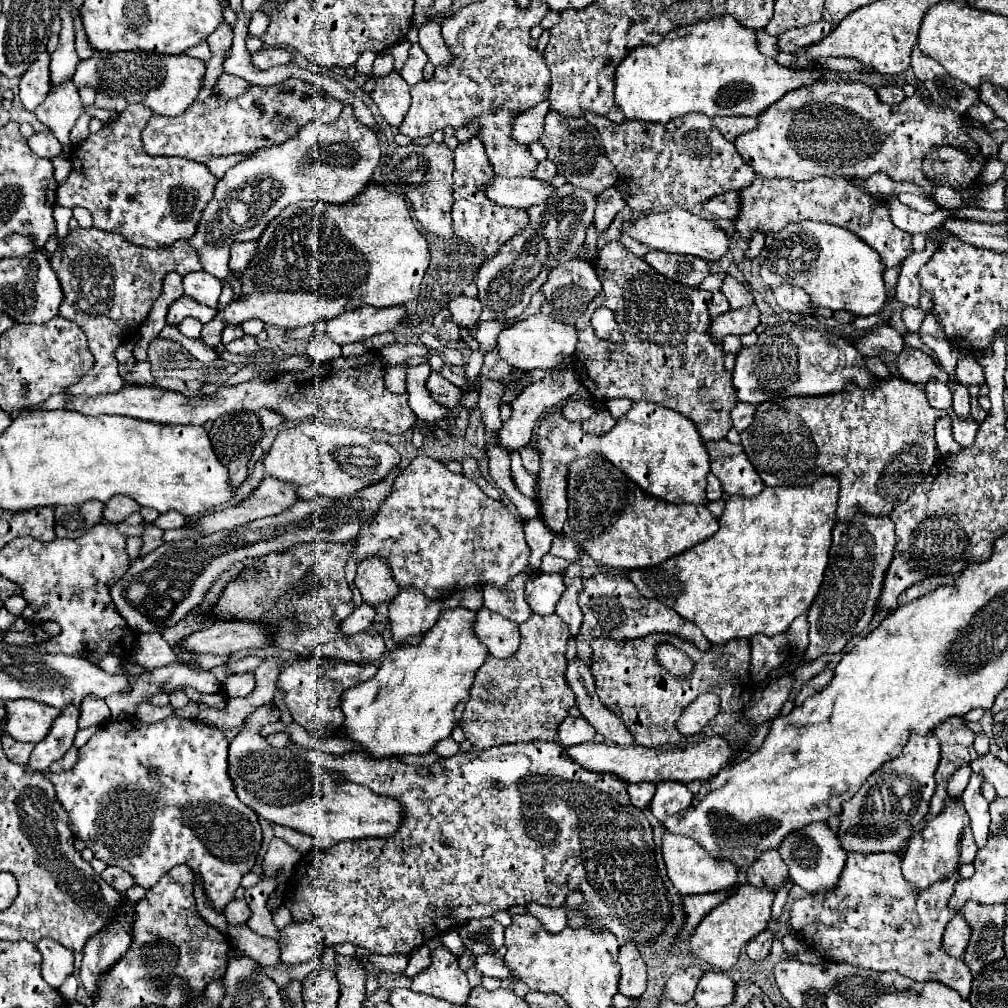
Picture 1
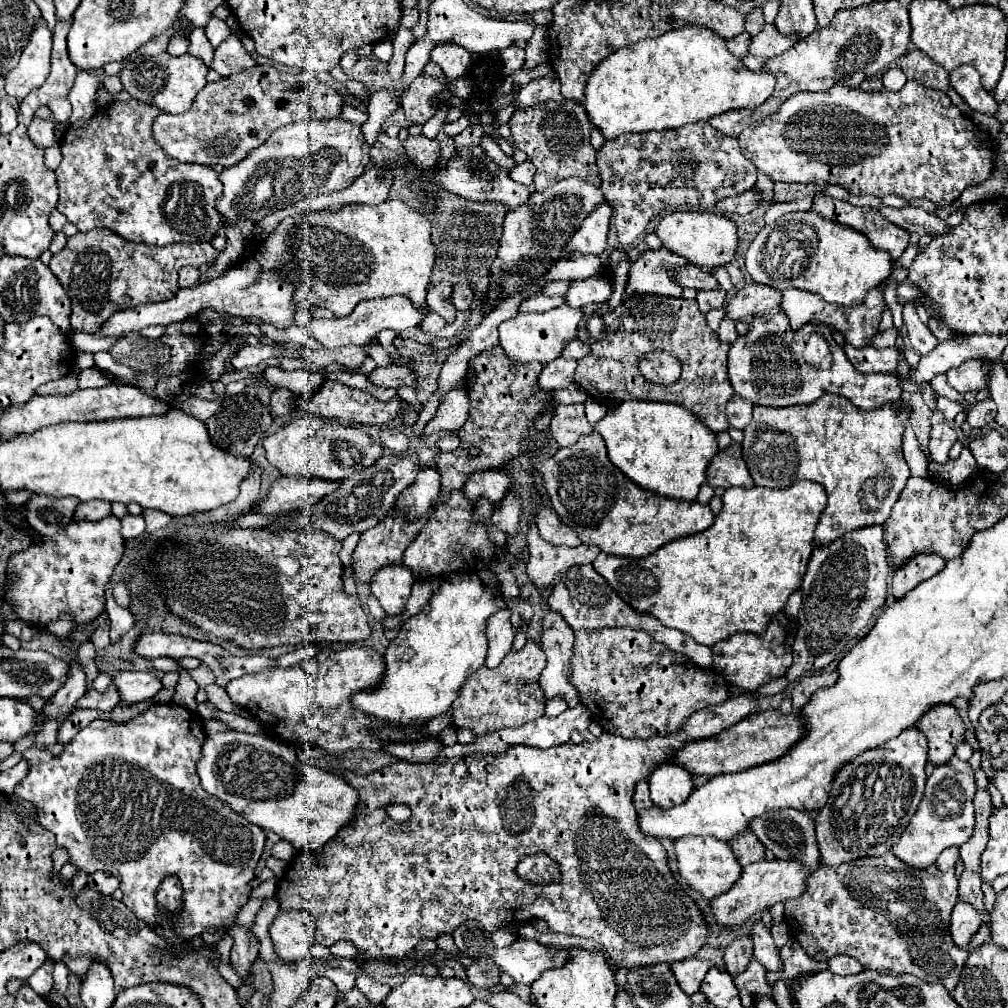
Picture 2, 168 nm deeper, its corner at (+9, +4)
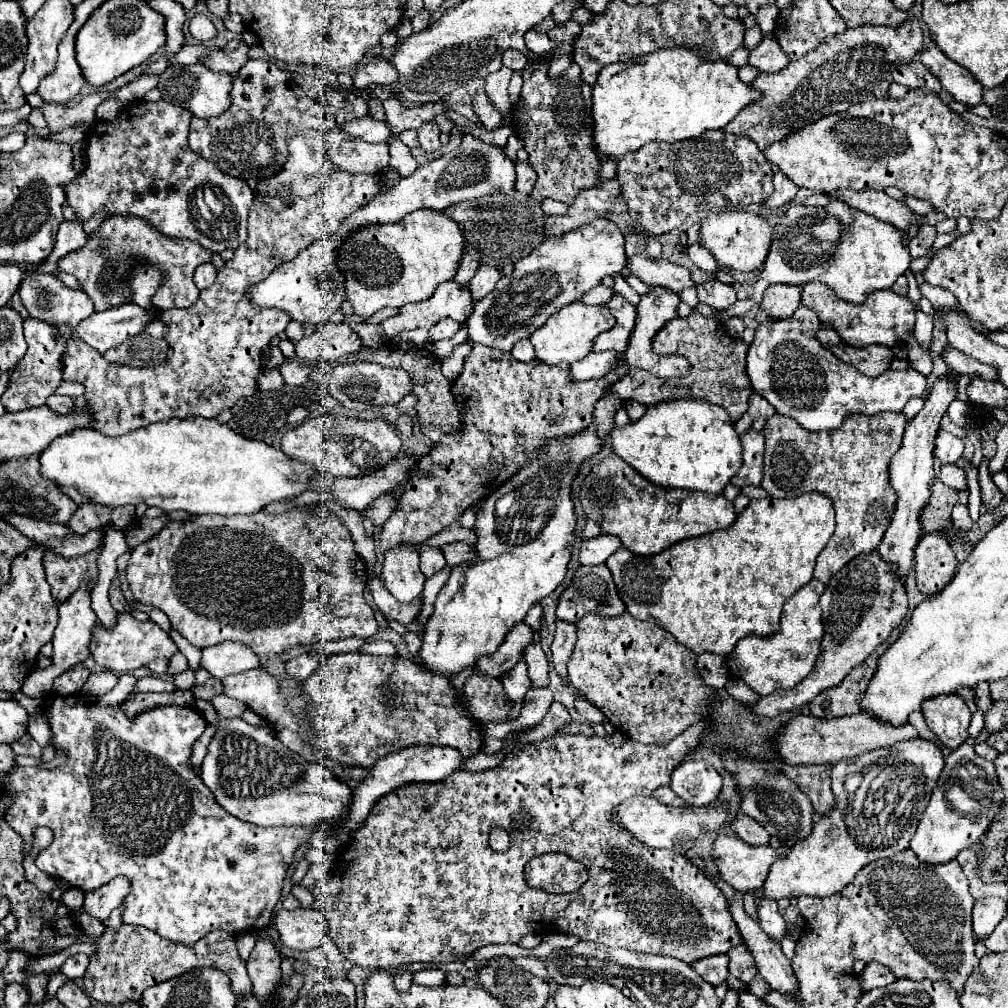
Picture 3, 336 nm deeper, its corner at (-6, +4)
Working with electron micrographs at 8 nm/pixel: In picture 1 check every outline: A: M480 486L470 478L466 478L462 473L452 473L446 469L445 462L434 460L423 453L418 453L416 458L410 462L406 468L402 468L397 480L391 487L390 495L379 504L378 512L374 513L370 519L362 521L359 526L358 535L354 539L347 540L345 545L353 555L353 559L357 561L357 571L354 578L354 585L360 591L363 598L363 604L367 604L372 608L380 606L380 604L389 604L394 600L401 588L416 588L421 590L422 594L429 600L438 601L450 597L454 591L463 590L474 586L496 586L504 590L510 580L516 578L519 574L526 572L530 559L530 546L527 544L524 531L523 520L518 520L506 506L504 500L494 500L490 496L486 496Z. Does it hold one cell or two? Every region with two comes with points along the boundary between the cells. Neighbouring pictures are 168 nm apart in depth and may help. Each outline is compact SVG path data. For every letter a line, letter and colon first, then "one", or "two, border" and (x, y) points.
A: two, border (357, 563), (367, 558), (381, 557), (387, 563), (392, 579), (400, 588)

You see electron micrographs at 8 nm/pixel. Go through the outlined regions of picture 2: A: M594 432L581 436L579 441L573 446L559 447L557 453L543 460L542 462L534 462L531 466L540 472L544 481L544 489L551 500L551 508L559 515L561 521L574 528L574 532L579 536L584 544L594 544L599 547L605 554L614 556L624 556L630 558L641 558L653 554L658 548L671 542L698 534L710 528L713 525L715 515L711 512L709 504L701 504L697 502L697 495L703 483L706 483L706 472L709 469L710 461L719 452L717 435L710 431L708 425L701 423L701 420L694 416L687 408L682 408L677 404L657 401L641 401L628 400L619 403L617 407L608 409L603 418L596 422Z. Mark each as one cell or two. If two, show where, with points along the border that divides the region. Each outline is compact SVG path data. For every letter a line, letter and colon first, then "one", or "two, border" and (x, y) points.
A: two, border (594, 431), (602, 438), (608, 459), (638, 485), (667, 497), (688, 500), (696, 499)

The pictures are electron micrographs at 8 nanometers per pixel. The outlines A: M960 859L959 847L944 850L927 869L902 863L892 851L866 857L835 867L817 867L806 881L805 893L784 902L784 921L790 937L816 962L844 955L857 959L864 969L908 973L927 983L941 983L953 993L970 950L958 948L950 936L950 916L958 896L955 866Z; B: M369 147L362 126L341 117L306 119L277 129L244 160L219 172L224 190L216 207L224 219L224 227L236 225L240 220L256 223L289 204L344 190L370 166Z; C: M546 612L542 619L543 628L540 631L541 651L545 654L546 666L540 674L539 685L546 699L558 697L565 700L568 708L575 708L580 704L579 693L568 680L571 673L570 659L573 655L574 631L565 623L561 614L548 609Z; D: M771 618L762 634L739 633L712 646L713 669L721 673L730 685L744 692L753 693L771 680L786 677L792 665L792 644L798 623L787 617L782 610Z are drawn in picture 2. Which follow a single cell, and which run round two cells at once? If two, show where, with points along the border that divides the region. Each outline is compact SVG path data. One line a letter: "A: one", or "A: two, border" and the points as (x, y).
A: one
B: one
C: one
D: one

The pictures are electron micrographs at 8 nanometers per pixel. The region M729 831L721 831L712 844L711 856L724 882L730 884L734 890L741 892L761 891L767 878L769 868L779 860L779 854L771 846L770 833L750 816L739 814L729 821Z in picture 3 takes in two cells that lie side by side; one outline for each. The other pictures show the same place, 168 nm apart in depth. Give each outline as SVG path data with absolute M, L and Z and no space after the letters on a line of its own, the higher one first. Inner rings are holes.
M739 814L729 821L728 830L752 847L770 844L770 833L750 816Z
M721 831L714 840L711 850L712 859L718 871L718 875L724 882L730 884L734 890L741 892L761 891L767 878L769 868L779 860L779 854L771 846L752 847L730 831Z

